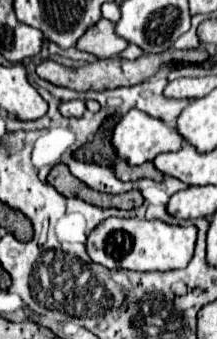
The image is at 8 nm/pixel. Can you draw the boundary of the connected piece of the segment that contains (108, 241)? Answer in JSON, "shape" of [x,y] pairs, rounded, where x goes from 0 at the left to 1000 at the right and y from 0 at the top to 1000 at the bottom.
{"shape":[[[493,643],[429,673],[401,702],[401,749],[429,773],[530,796],[779,796],[853,791],[889,761],[908,708],[908,667],[797,667],[751,649],[650,649],[650,643]]]}

